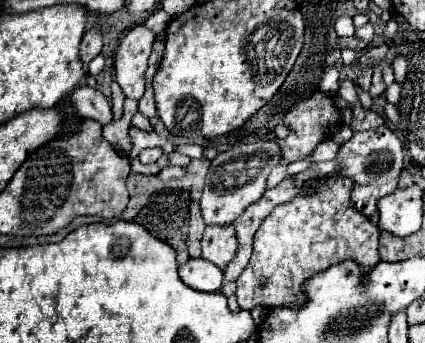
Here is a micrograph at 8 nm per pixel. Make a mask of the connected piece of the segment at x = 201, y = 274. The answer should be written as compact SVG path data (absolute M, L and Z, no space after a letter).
M191 258L189 262L185 262L179 268L179 278L193 290L199 292L219 292L221 284L223 284L223 272L215 266L211 266L211 262L203 260L203 258Z

